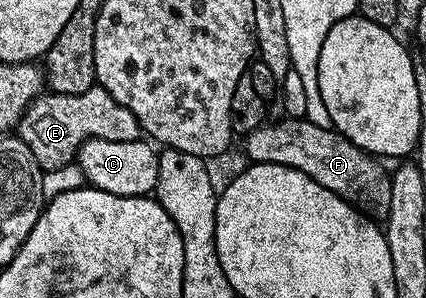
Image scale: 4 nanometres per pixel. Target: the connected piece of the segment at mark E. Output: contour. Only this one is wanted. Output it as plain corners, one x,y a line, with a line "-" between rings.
96,86
85,90
80,96
77,94
57,94
56,92
36,96
34,102
25,110
23,117
19,119
17,136
21,142
25,142
29,146
33,158
39,163
43,172
52,172
72,163
76,159
79,147
87,140
133,142
140,139
141,129
137,118
133,118
133,114
129,114
129,110
125,110
125,106
121,106
104,88

